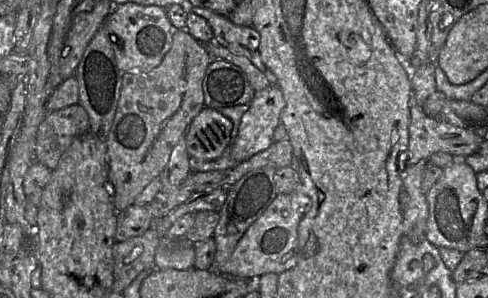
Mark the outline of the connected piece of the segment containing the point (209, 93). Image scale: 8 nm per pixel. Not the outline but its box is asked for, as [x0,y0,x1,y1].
[202,59,255,109]

